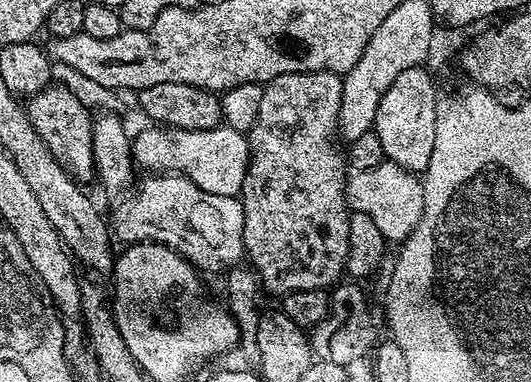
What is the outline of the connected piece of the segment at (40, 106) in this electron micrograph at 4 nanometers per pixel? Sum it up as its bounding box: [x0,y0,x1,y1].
[27,85,95,181]

